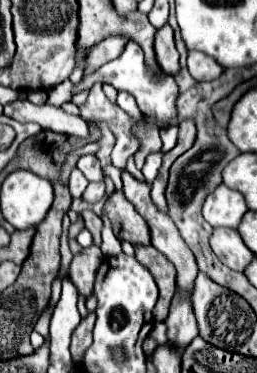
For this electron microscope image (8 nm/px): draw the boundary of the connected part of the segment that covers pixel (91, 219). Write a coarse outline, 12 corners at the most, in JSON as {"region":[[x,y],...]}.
{"region":[[85,209],[85,227],[93,233],[93,243],[101,245],[103,221]]}

